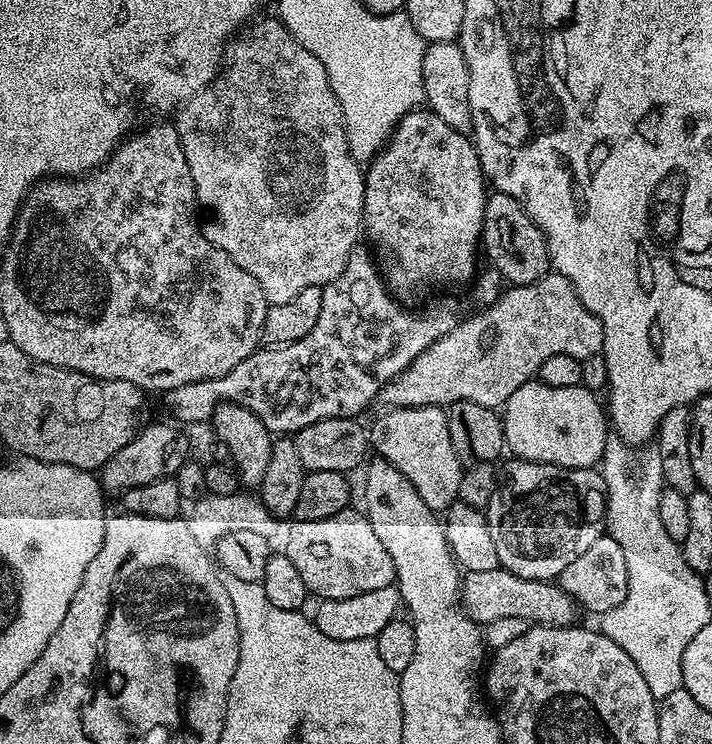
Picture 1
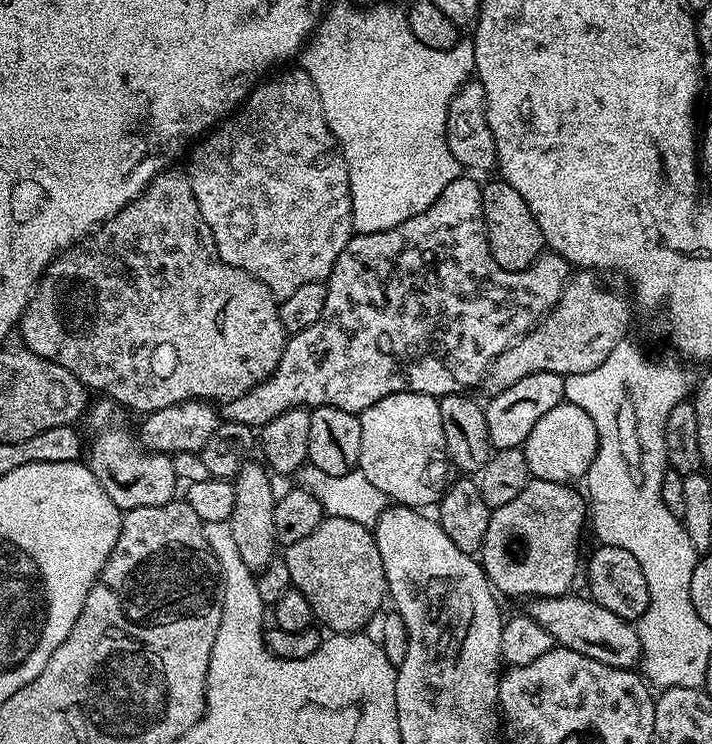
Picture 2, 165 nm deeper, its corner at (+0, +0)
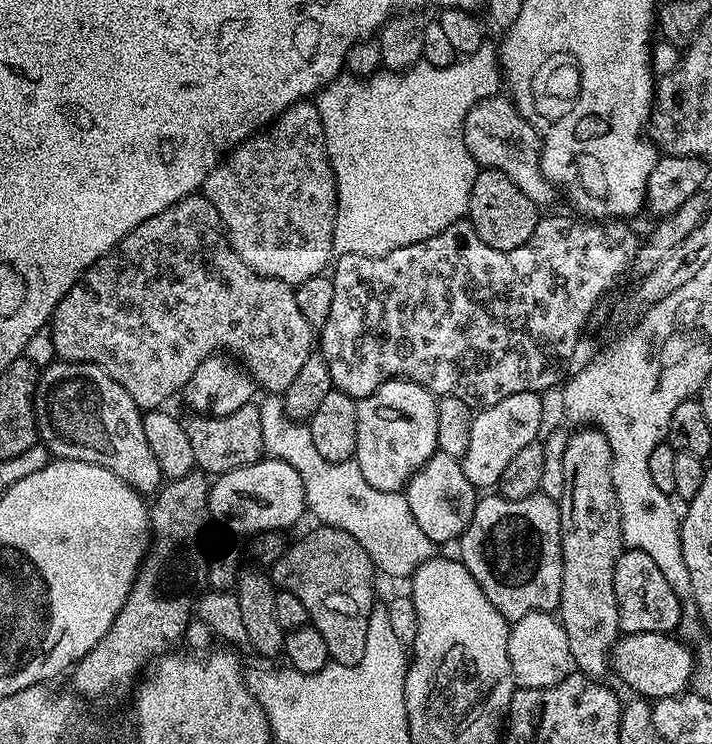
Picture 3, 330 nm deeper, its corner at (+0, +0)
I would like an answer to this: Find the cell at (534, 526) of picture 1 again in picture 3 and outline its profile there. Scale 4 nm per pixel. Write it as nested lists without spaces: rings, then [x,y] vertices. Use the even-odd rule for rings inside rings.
[[[493,494],[477,499],[474,516],[458,541],[458,558],[474,574],[474,582],[511,622],[531,612],[555,613],[562,598],[560,505],[537,494],[508,500]]]

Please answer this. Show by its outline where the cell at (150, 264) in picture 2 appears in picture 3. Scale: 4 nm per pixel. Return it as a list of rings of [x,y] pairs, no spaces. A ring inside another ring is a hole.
[[[202,194],[184,196],[166,210],[154,214],[154,218],[146,218],[146,222],[130,230],[130,234],[126,234],[126,238],[122,238],[118,246],[114,246],[105,256],[98,258],[98,262],[94,262],[94,266],[90,266],[84,273],[82,282],[75,284],[57,302],[50,321],[50,335],[54,342],[53,350],[59,359],[69,360],[75,364],[98,365],[102,370],[106,370],[106,374],[110,374],[110,378],[114,378],[114,382],[118,382],[118,386],[122,386],[122,390],[126,390],[126,394],[130,394],[130,398],[134,398],[134,402],[142,410],[167,405],[167,400],[175,392],[177,395],[188,385],[194,370],[198,370],[200,361],[213,354],[231,354],[243,365],[253,381],[268,394],[283,394],[290,386],[290,382],[298,378],[306,358],[314,355],[314,329],[310,326],[310,322],[306,322],[306,318],[302,318],[302,310],[298,310],[293,285],[269,276],[259,276],[254,270],[250,270],[250,266],[246,266],[246,262],[242,262],[242,258],[238,258],[236,251],[228,244],[228,237],[225,236],[218,218],[218,210],[214,210],[212,203]]]

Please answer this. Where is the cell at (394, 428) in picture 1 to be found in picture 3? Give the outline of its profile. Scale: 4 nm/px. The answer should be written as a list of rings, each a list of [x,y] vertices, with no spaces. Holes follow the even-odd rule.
[[[403,378],[388,380],[372,396],[362,398],[356,406],[358,442],[354,457],[362,478],[374,490],[398,492],[420,467],[438,450],[437,397]]]

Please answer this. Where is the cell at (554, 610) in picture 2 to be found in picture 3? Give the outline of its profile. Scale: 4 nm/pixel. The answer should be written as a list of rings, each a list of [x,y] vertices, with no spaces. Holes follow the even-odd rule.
[[[633,632],[621,635],[610,653],[610,668],[616,676],[628,688],[633,688],[635,695],[640,698],[647,698],[655,702],[664,696],[679,696],[689,687],[692,673],[694,671],[694,652],[689,645],[675,635],[667,632]]]

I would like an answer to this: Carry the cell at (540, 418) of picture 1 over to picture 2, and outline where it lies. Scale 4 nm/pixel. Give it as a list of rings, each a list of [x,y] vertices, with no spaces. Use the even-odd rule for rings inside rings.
[[[563,402],[538,418],[534,428],[522,445],[529,473],[537,480],[566,484],[587,477],[588,468],[594,462],[600,448],[598,430],[594,418],[578,406]]]

